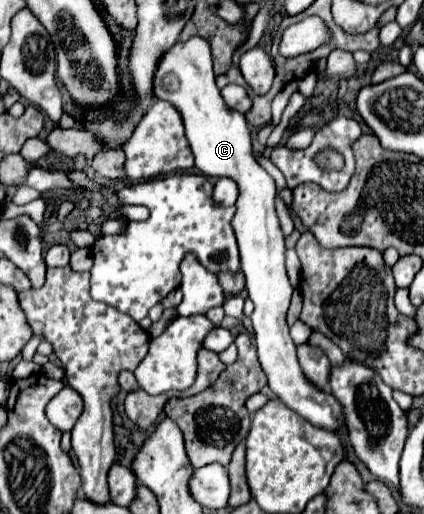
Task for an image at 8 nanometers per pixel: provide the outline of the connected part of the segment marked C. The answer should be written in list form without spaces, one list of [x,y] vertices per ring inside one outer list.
[[[191,37],[185,43],[175,43],[157,63],[153,93],[157,99],[171,103],[185,127],[185,135],[193,149],[195,167],[203,175],[211,177],[231,177],[239,185],[237,213],[233,217],[233,229],[239,243],[241,269],[247,279],[249,299],[255,303],[255,311],[251,315],[255,345],[259,353],[261,369],[267,375],[271,391],[293,411],[297,411],[311,425],[341,431],[345,427],[343,407],[331,393],[315,387],[299,367],[295,355],[295,343],[289,335],[289,327],[285,321],[293,287],[287,279],[285,271],[285,239],[279,227],[279,219],[275,213],[275,181],[271,175],[257,163],[251,149],[251,131],[247,127],[245,117],[239,111],[233,111],[225,105],[213,73],[211,61],[211,45],[203,37]]]

